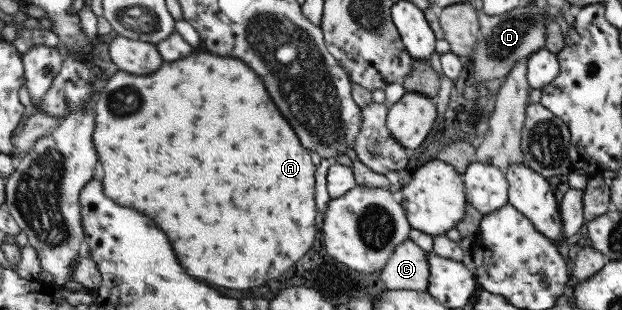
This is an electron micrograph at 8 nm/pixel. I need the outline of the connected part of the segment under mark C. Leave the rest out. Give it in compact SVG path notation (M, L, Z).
M411 240L397 244L378 272L380 282L388 290L426 290L428 251L418 248Z

